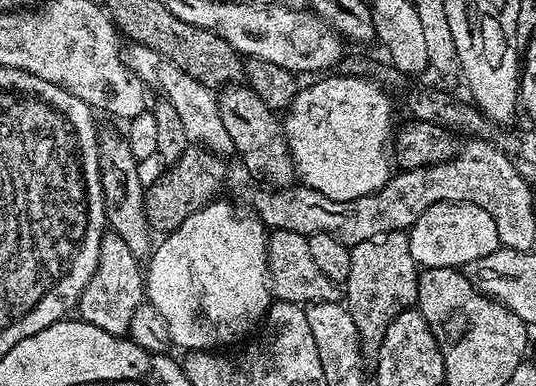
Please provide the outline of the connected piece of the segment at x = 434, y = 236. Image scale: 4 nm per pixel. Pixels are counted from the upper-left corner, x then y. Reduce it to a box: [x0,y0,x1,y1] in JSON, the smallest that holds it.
[407,201,502,269]

